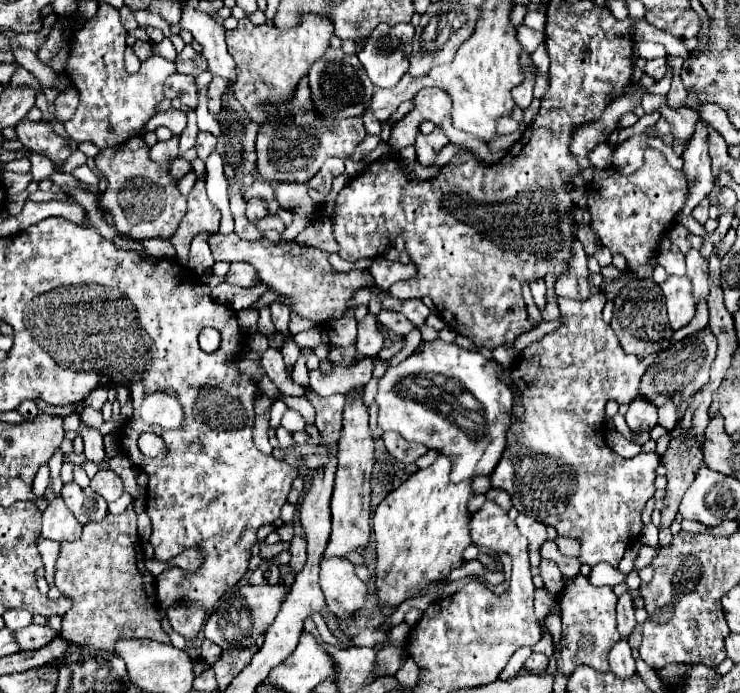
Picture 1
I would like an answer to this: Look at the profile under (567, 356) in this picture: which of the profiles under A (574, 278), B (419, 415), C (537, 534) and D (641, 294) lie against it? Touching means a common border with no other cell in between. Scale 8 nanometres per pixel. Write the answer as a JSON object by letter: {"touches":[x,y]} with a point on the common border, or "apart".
{"A":{"touches":[574,298]},"B":{"touches":[503,450]},"C":{"touches":[534,518]},"D":{"touches":[620,344]}}

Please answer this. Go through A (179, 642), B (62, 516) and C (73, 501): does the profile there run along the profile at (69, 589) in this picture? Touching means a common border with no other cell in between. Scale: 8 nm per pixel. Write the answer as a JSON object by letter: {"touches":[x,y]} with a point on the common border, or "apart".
{"A":{"touches":[163,627]},"B":{"touches":[74,540]},"C":{"touches":[96,520]}}

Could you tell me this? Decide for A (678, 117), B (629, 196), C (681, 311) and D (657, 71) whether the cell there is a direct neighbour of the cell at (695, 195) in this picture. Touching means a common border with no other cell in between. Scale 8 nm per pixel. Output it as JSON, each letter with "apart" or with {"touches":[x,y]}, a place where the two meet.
{"A":{"touches":[693,131]},"B":{"touches":[685,195]},"C":"apart","D":"apart"}

